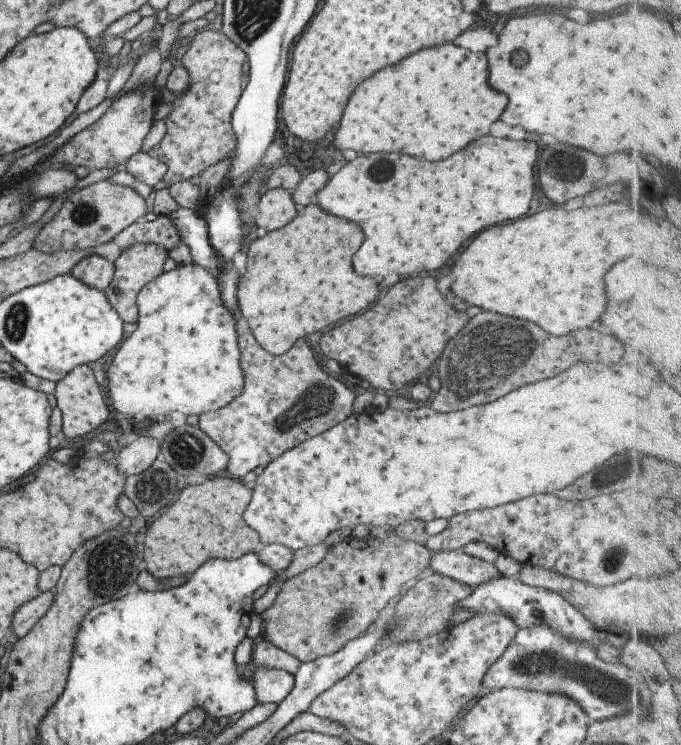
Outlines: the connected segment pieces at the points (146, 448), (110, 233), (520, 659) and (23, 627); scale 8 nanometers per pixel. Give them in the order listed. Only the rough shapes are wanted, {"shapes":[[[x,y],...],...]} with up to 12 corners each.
{"shapes":[[[139,437],[115,454],[125,478],[159,456],[159,442]],[[132,188],[73,192],[39,230],[42,253],[95,248],[146,215]],[[545,625],[482,688],[563,693],[589,722],[652,710],[650,681]],[[51,591],[15,609],[10,626],[18,639],[49,608]]]}

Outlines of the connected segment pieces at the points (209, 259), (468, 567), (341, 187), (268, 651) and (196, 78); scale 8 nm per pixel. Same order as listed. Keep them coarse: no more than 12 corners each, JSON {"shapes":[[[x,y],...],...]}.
{"shapes":[[[198,210],[166,215],[189,249],[193,263],[213,275],[222,260],[208,241]],[[462,550],[432,553],[428,566],[472,589],[500,576]],[[535,142],[357,156],[316,192],[359,276],[441,268],[525,216]],[[256,640],[251,660],[257,669],[287,671],[300,663],[294,656]],[[199,30],[181,58],[187,88],[171,112],[157,158],[165,187],[235,146],[230,118],[247,55]]]}

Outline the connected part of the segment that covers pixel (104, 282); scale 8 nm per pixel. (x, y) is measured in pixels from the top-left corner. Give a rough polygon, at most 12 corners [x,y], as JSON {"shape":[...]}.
{"shape":[[85,255],[68,274],[104,291],[114,264],[100,255]]}

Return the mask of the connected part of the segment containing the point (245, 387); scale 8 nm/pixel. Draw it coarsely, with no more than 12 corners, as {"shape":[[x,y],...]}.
{"shape":[[236,324],[242,389],[196,426],[241,480],[343,422],[355,395],[296,340]]}

